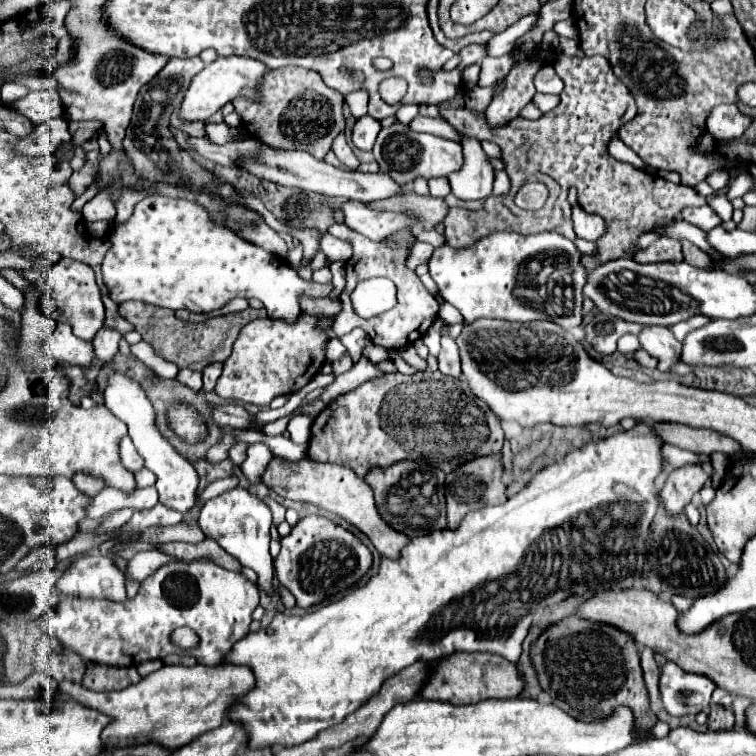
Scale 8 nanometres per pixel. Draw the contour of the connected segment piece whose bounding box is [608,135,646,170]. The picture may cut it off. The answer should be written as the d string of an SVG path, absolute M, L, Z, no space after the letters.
M617 135L612 136L608 145L609 154L616 160L631 164L637 169L645 170L646 165L637 154L627 147Z

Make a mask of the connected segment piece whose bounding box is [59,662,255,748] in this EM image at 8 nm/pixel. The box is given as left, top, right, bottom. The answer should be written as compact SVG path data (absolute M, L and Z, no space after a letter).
M217 664L217 666L163 666L143 678L139 684L119 692L93 692L71 681L59 683L59 692L73 696L77 702L113 716L113 722L103 730L105 748L129 746L145 736L145 742L159 742L169 748L179 748L197 736L219 728L227 720L227 710L255 686L255 676L249 666Z

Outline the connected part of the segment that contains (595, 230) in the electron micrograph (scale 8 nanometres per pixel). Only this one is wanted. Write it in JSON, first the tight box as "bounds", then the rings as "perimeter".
{"bounds":[571,206,605,242],"perimeter":[[[573,206],[571,220],[573,220],[573,230],[579,238],[595,242],[599,236],[603,236],[603,230],[605,230],[603,218],[595,214],[587,214],[585,210],[579,210],[579,206]]]}

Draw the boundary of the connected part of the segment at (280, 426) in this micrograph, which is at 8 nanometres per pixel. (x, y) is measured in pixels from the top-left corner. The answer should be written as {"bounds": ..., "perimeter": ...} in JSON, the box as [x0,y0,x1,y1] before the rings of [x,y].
{"bounds":[261,414,292,436],"perimeter":[[[289,414],[274,422],[267,423],[262,427],[261,431],[268,436],[282,435],[286,431],[287,425],[291,418],[292,415]]]}

